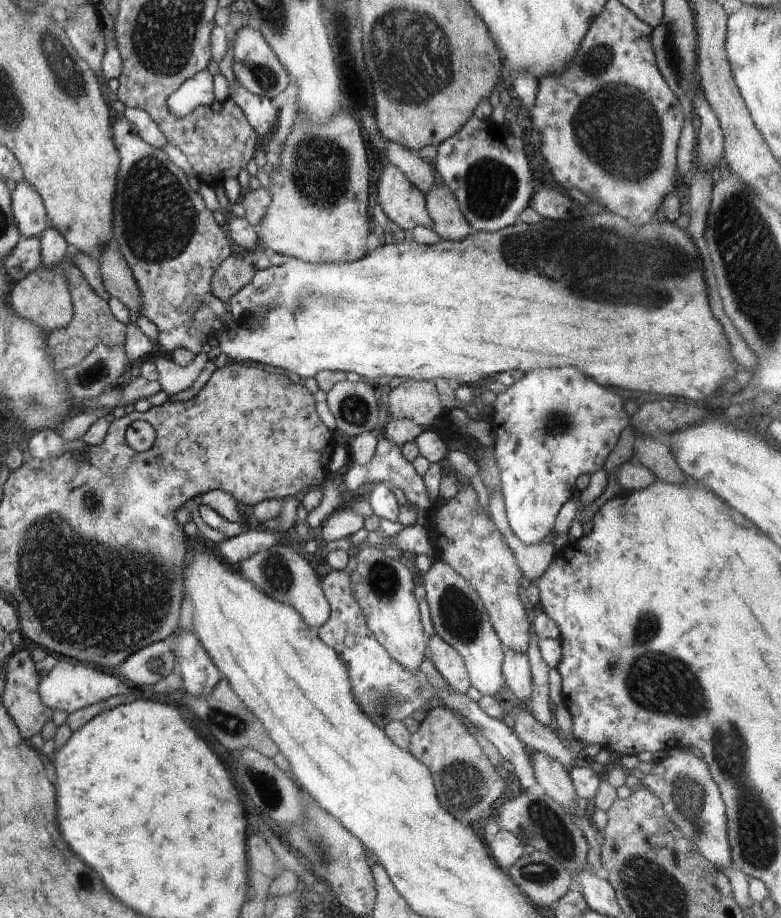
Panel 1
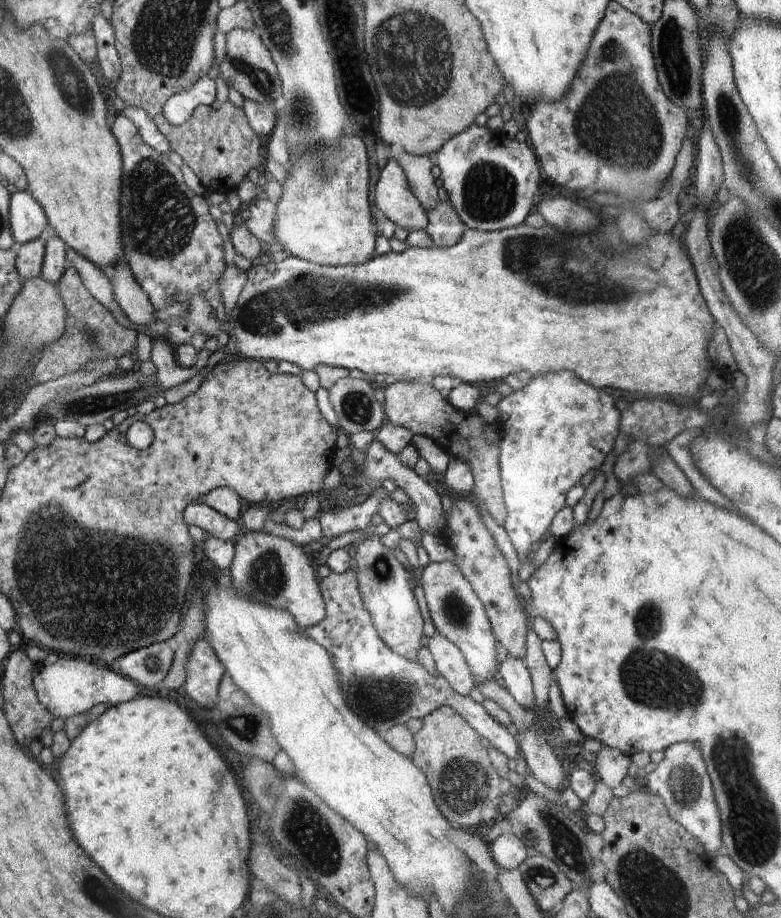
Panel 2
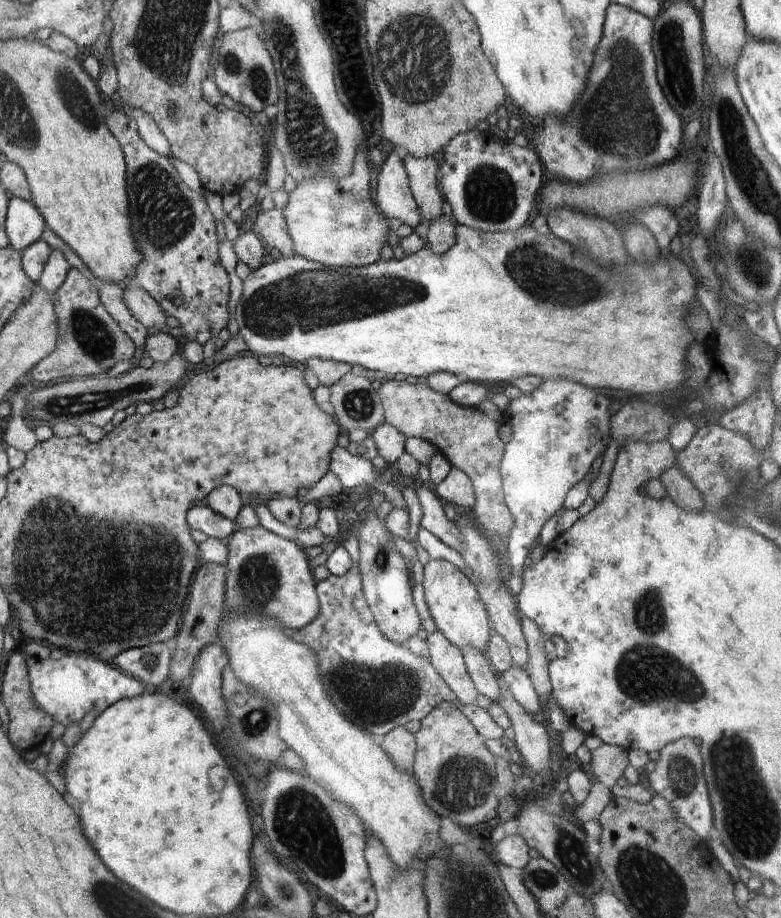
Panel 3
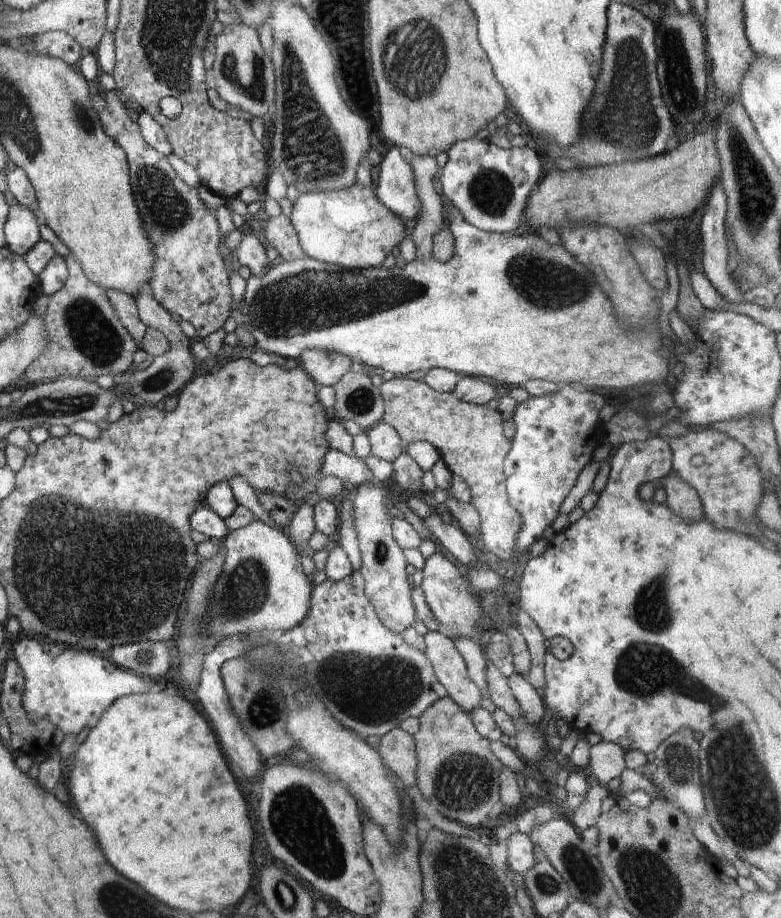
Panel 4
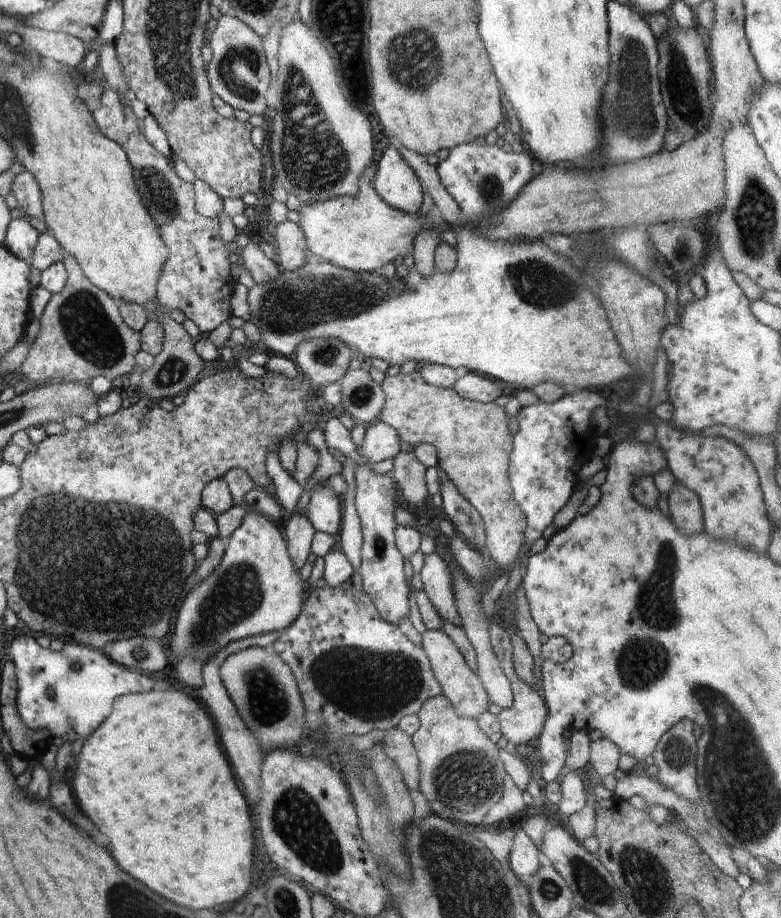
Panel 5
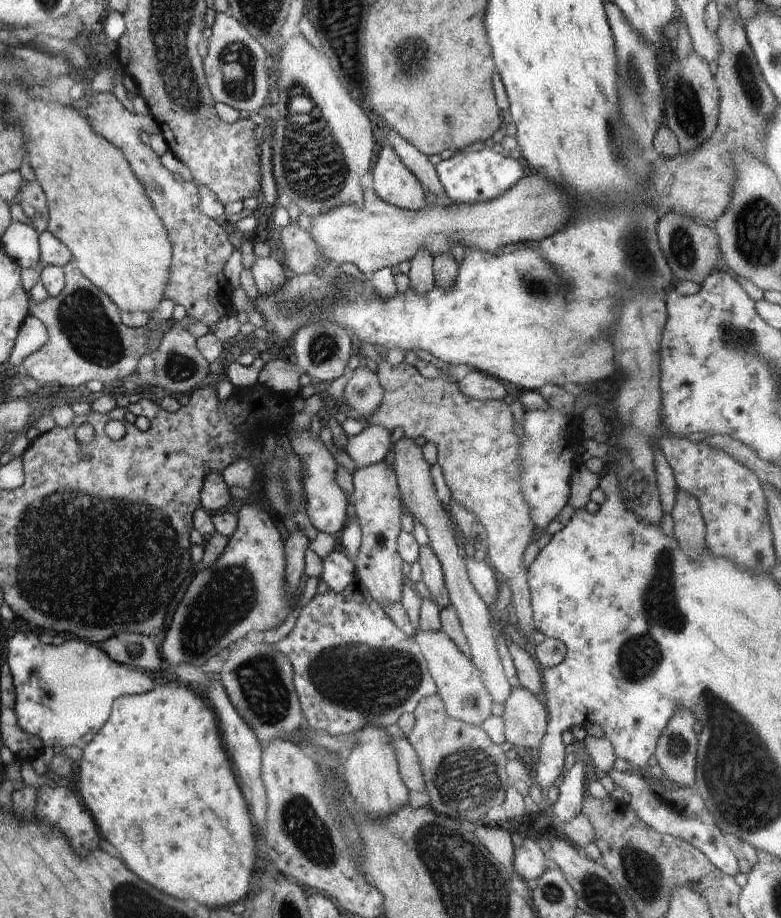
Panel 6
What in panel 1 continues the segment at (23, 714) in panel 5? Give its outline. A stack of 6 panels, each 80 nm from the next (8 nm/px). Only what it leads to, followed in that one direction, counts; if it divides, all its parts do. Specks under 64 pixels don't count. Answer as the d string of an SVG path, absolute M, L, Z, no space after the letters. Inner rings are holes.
M58 662L46 676L40 676L39 695L42 702L54 710L62 710L66 714L72 714L84 707L102 703L114 696L126 696L128 687L120 680L119 676L113 672L96 670L86 664L76 664L76 662Z

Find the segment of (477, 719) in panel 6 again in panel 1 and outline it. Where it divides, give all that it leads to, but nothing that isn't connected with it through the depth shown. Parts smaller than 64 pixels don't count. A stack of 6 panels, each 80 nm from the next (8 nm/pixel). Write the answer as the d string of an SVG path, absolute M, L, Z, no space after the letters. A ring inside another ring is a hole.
M434 634L427 640L428 658L444 677L448 686L466 695L471 686L469 674L462 656L448 641Z

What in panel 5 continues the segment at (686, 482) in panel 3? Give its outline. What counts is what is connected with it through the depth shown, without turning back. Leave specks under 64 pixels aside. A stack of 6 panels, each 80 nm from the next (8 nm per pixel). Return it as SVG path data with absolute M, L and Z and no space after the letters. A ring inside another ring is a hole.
M675 480L668 504L671 521L681 533L688 537L704 531L703 508L699 496L693 490Z

